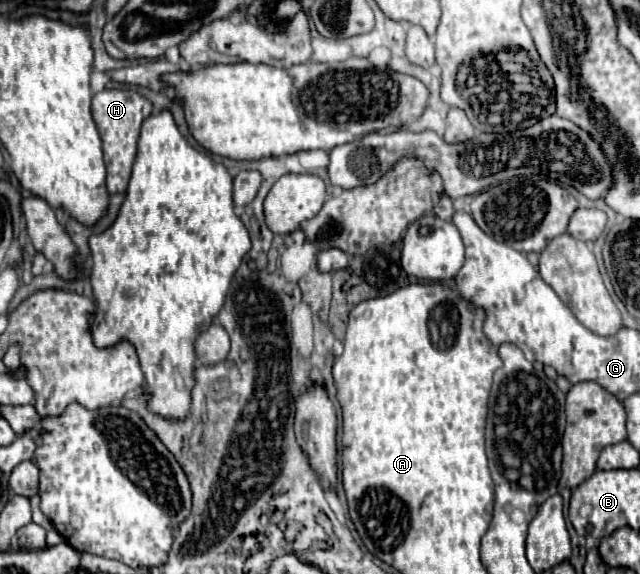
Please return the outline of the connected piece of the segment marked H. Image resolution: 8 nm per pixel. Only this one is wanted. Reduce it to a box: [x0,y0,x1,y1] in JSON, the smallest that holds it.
[93,89,151,193]

